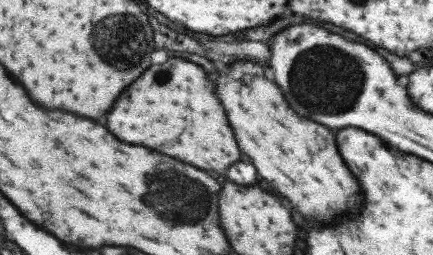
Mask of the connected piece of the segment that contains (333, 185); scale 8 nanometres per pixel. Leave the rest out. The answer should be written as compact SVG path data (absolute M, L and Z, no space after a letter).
M236 60L229 65L229 75L215 77L215 93L231 123L241 155L251 159L257 175L287 199L303 219L329 225L335 217L359 211L363 193L337 153L335 132L299 117L287 104L279 86L263 76L259 63Z

